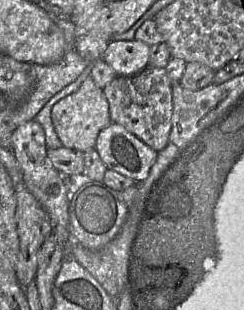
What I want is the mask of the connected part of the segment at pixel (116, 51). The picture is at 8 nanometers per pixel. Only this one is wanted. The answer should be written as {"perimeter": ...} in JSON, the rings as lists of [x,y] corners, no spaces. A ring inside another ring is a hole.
{"perimeter":[[[137,39],[112,40],[102,55],[117,75],[132,76],[149,64],[150,46]]]}

